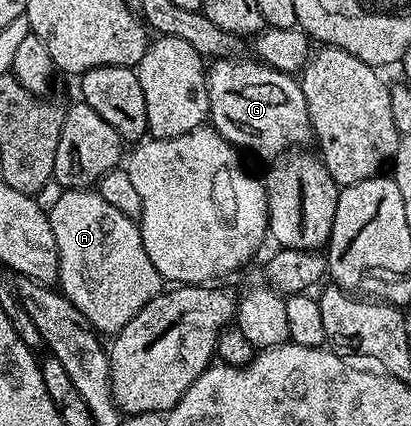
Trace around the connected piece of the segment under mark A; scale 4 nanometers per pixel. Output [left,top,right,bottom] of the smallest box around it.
[49,188,165,334]

